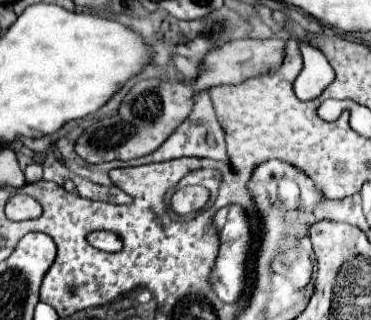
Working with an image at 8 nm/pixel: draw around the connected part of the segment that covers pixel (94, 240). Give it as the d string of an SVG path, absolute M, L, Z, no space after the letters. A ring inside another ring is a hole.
M103 231L91 233L89 241L91 241L93 247L97 247L97 249L101 249L101 251L119 251L119 249L123 247L121 239L119 239L115 233L103 233Z

